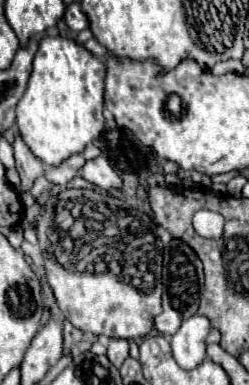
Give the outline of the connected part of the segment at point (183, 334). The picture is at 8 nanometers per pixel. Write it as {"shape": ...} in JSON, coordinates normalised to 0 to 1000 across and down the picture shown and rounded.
{"shape":[[[775,818],[743,829],[711,865],[687,870],[695,927],[719,953],[775,958],[807,938],[831,932],[823,922],[823,881],[839,870],[839,829],[815,818]]]}

